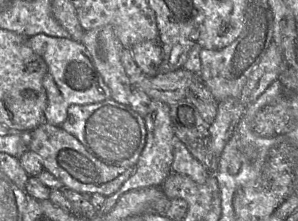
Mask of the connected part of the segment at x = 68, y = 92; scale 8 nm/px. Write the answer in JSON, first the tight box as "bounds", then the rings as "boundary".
{"bounds":[27,33,111,126],"boundary":[[[42,33],[28,37],[27,42],[47,64],[47,72],[43,79],[43,86],[47,93],[47,107],[44,113],[46,123],[61,126],[67,118],[67,109],[70,105],[97,103],[111,98],[109,87],[82,42]]]}

